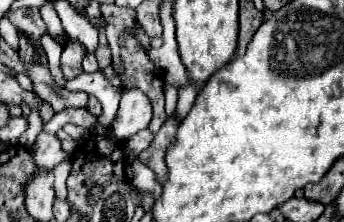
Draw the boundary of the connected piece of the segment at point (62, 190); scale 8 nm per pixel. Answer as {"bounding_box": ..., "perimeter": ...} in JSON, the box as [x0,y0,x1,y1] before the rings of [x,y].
{"bounding_box":[53,161,71,202],"perimeter":[[[64,161],[53,169],[55,194],[60,201],[68,202],[66,180],[70,174],[71,168],[71,162]]]}

